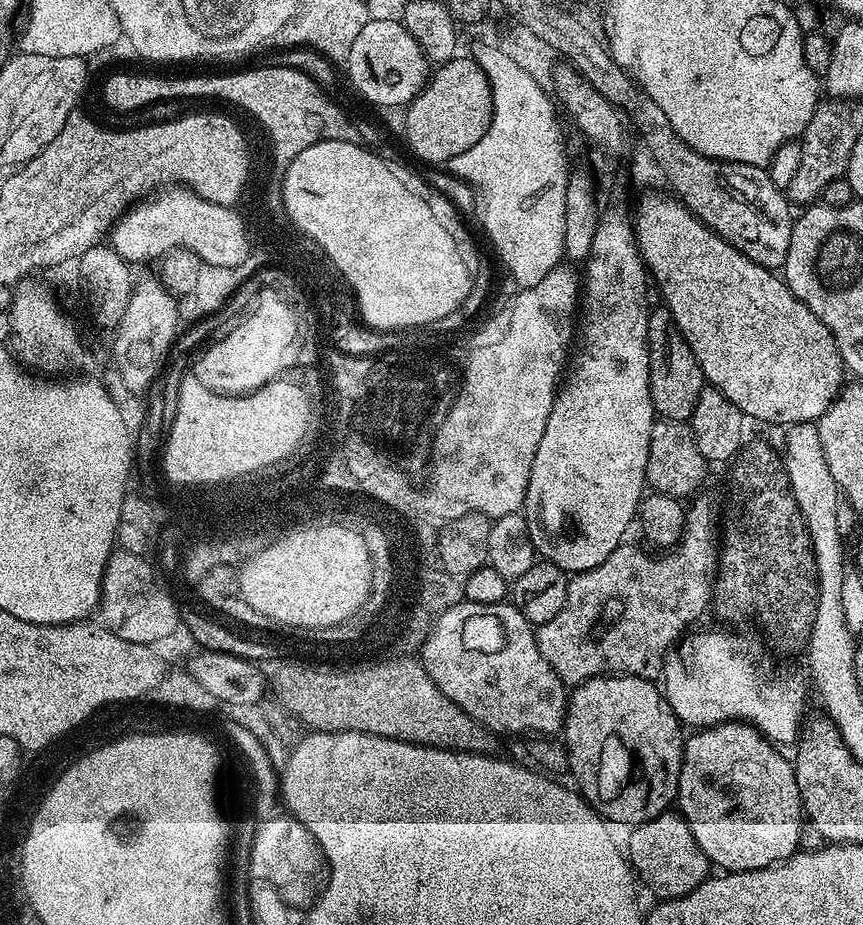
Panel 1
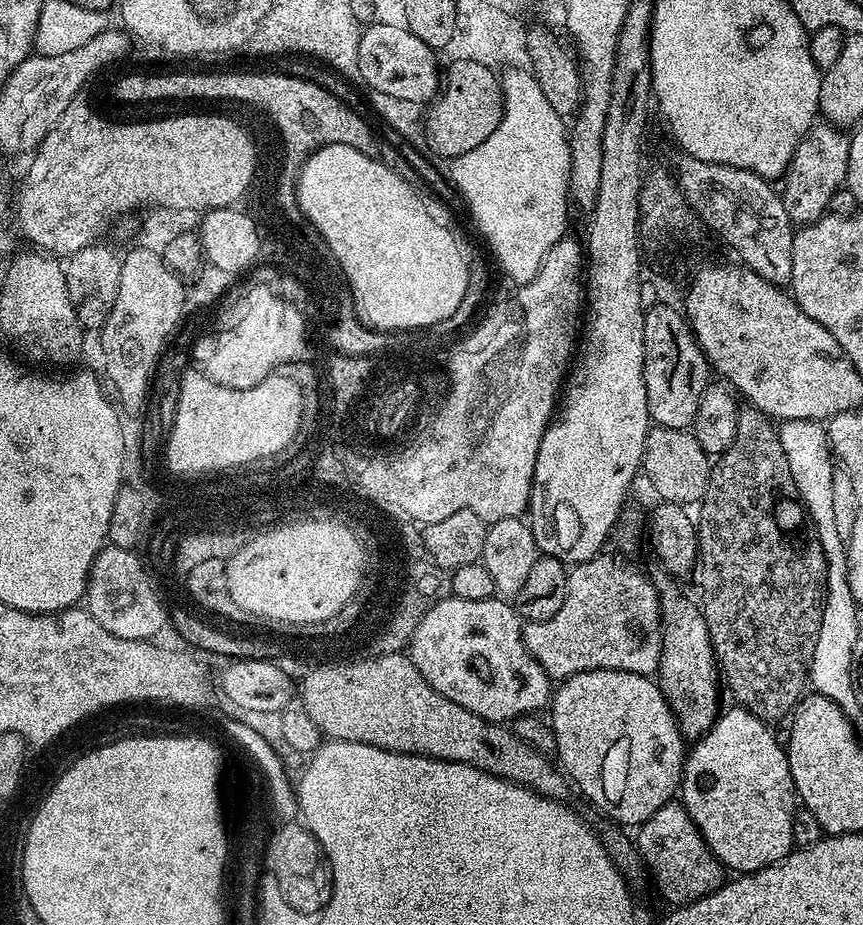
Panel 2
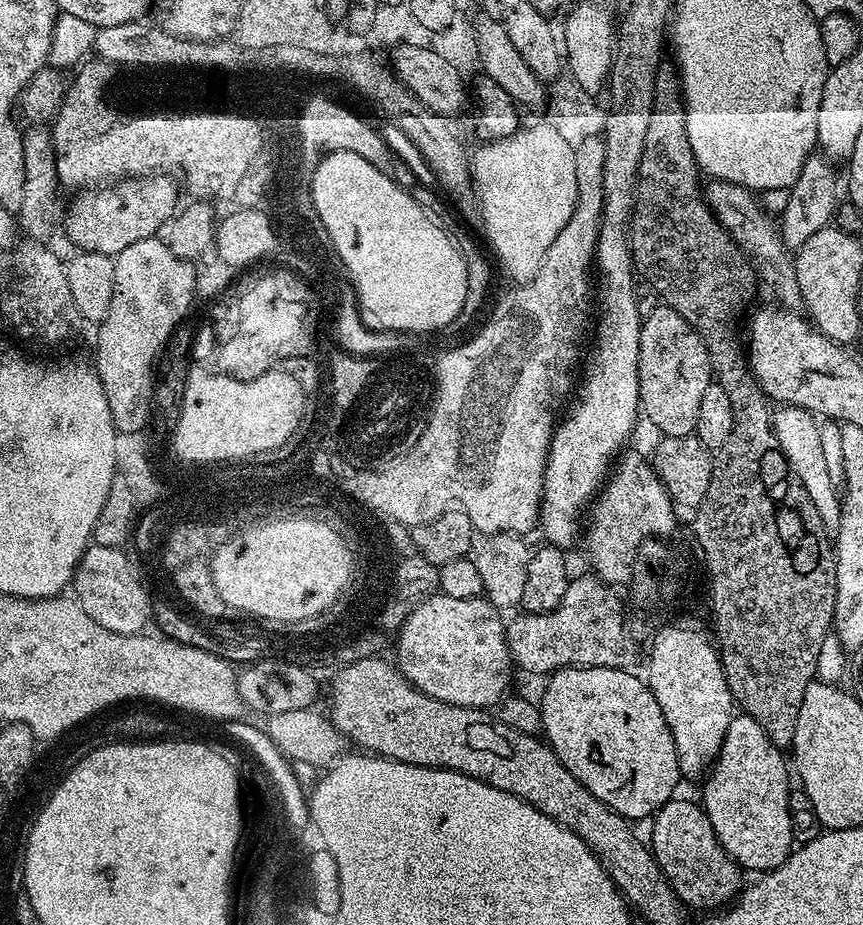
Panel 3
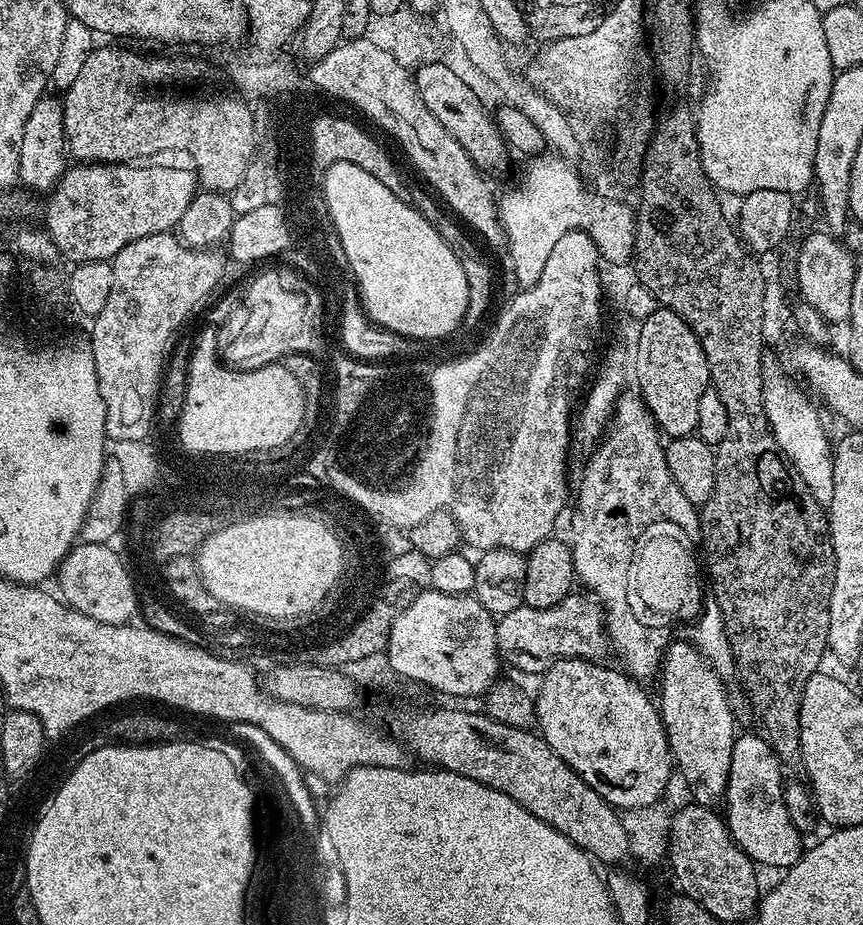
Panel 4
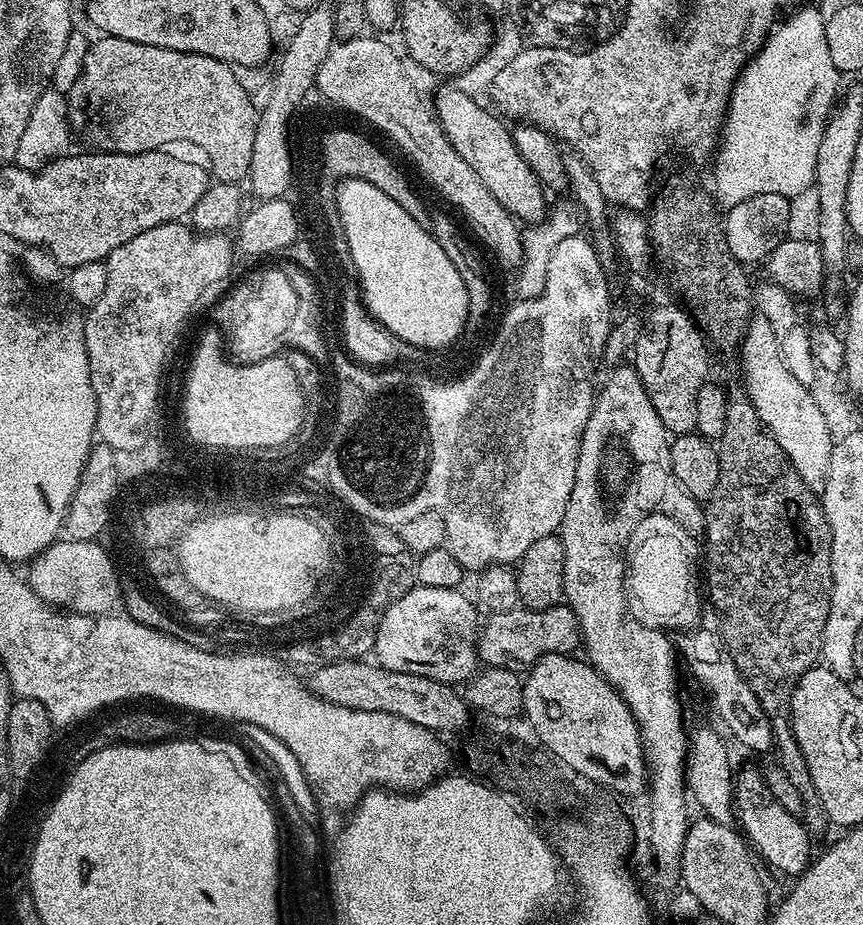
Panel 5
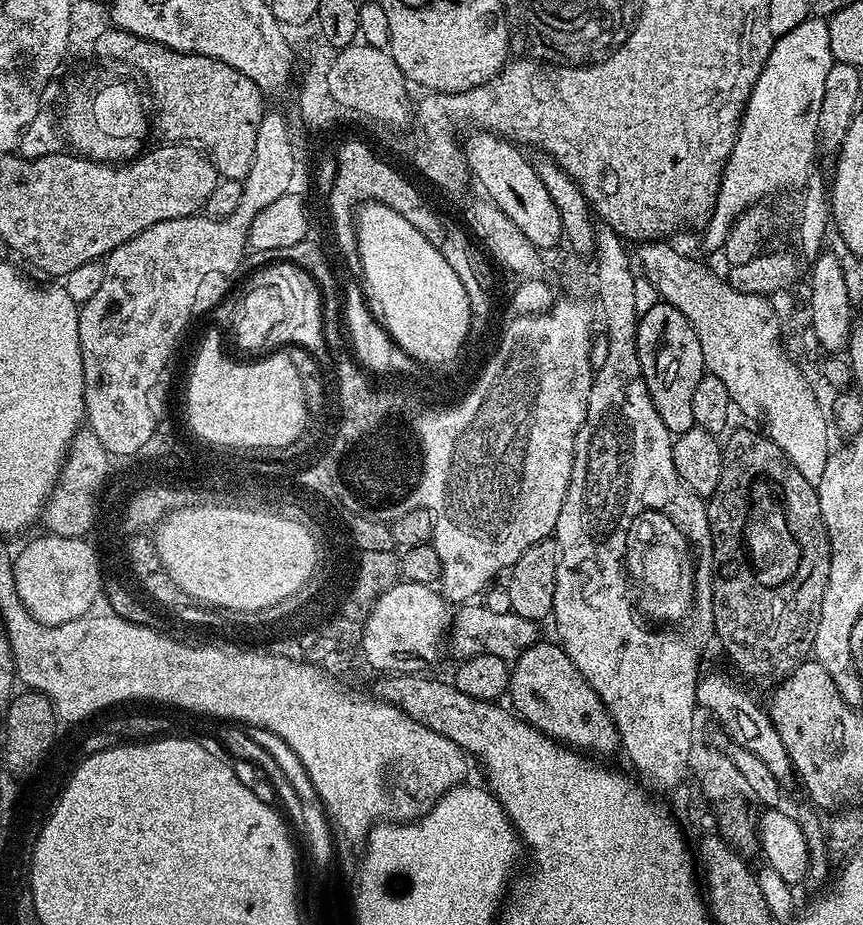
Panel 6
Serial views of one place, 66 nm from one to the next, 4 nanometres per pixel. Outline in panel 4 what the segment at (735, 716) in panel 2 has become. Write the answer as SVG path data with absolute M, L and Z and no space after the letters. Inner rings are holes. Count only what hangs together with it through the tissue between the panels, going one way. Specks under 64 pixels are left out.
M737 735L730 757L728 784L722 799L722 815L732 840L752 859L753 864L765 864L768 868L779 870L791 868L802 855L802 834L790 820L784 801L786 777L783 774L780 759L763 735Z

